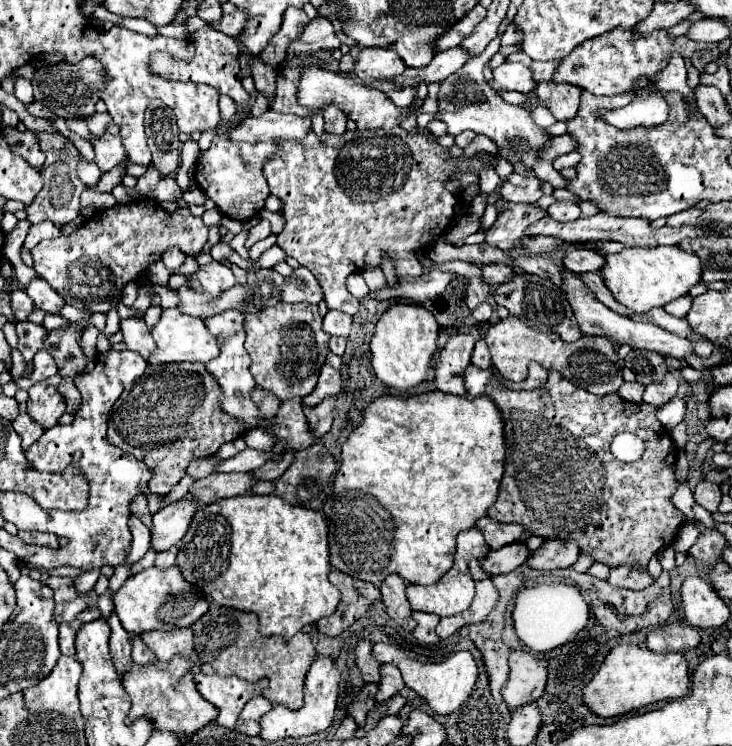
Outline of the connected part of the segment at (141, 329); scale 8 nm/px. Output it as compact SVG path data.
M127 317L127 319L123 319L121 321L121 333L123 333L123 339L127 343L127 349L141 353L145 359L153 353L153 347L157 347L153 343L153 337L151 337L143 317Z

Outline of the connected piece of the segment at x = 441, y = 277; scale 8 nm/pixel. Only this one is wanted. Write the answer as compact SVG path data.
M431 269L429 275L421 277L401 277L397 285L385 285L379 291L371 291L371 299L415 299L415 301L425 301L431 297L437 297L439 293L445 291L447 283L453 279L453 273L443 273L437 269Z

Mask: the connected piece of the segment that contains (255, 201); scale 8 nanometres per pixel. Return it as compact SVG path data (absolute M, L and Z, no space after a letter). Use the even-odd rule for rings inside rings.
M223 131L211 141L209 151L199 155L195 165L195 181L199 189L217 203L217 209L223 215L237 221L247 221L259 215L269 195L269 187L261 169L265 159L275 153L275 147L277 145L273 143L235 143L229 141L227 131Z

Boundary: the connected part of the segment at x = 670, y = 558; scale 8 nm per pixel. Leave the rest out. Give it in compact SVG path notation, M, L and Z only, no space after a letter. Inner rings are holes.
M665 547L665 549L657 555L657 559L659 559L663 571L671 571L671 569L675 567L675 549L673 549L673 547Z

